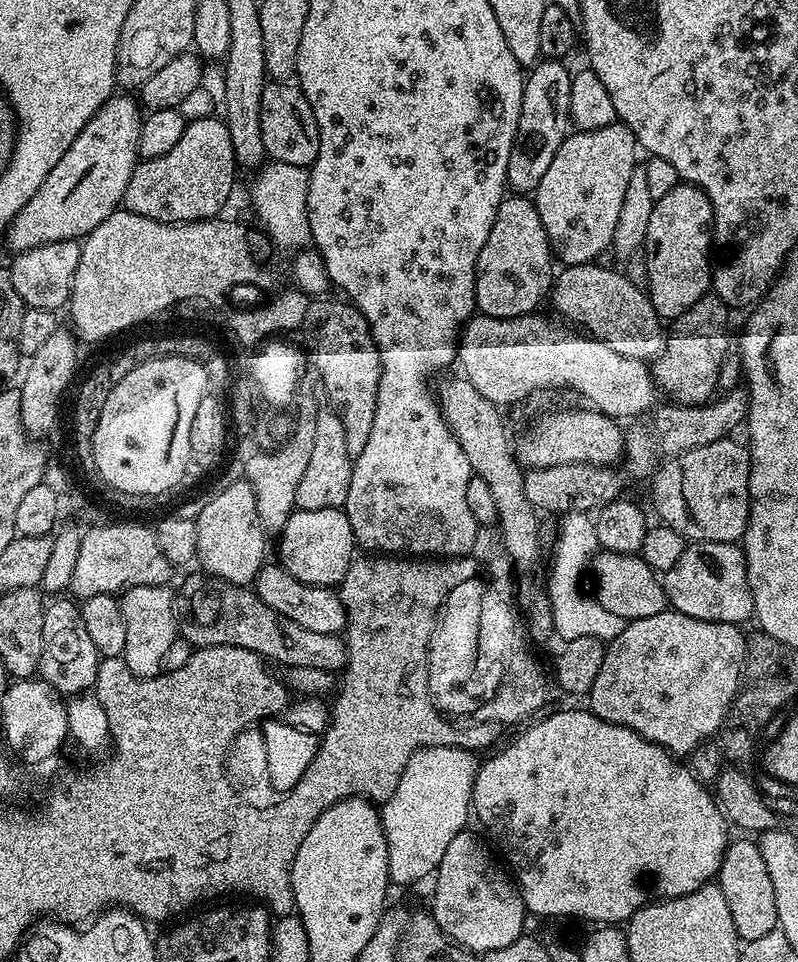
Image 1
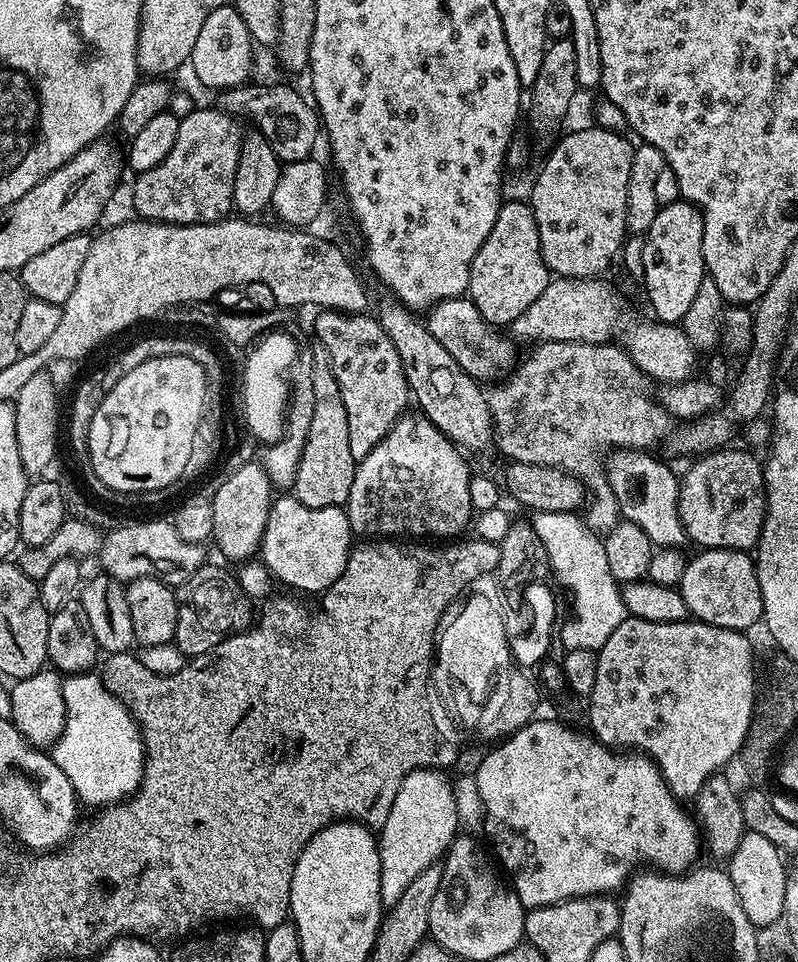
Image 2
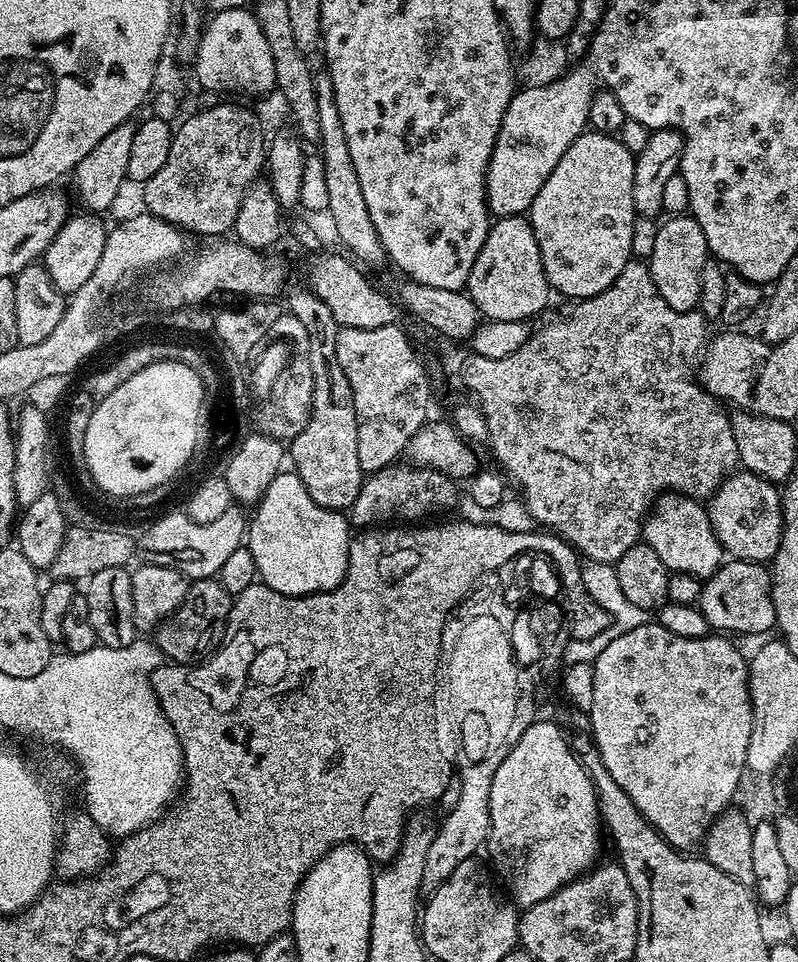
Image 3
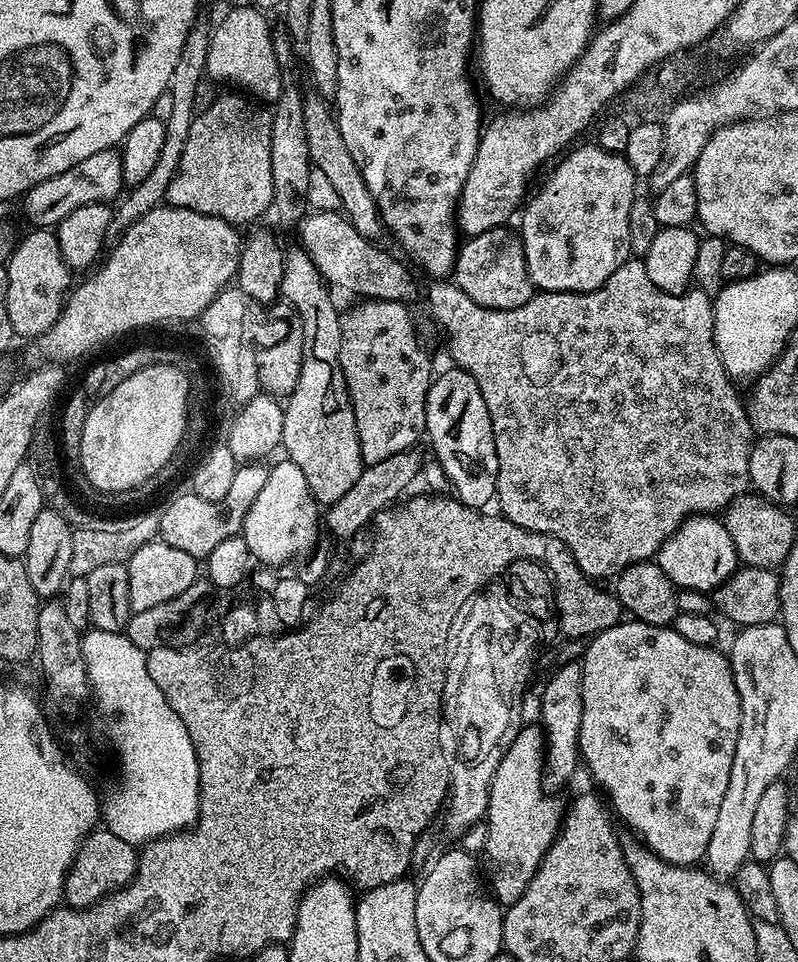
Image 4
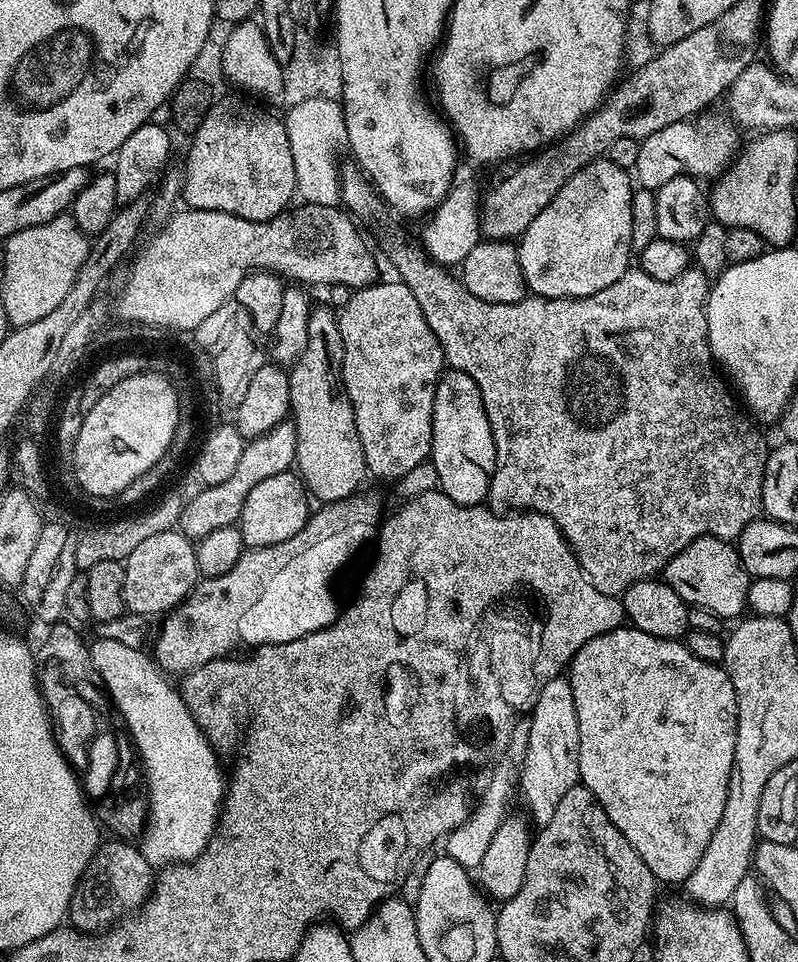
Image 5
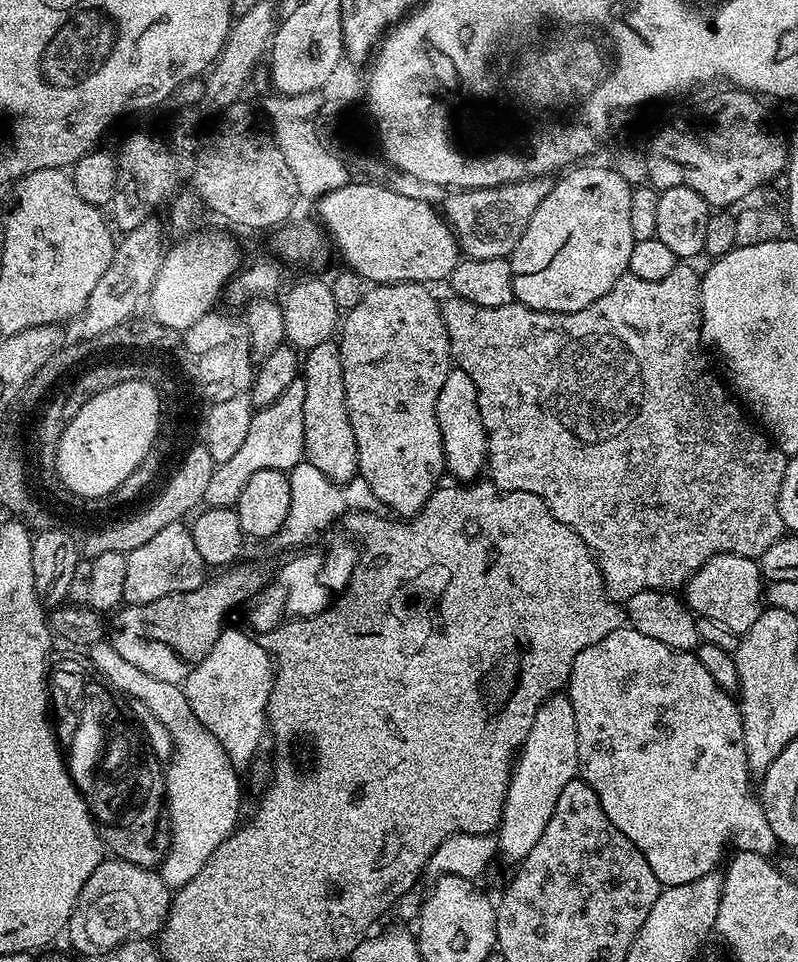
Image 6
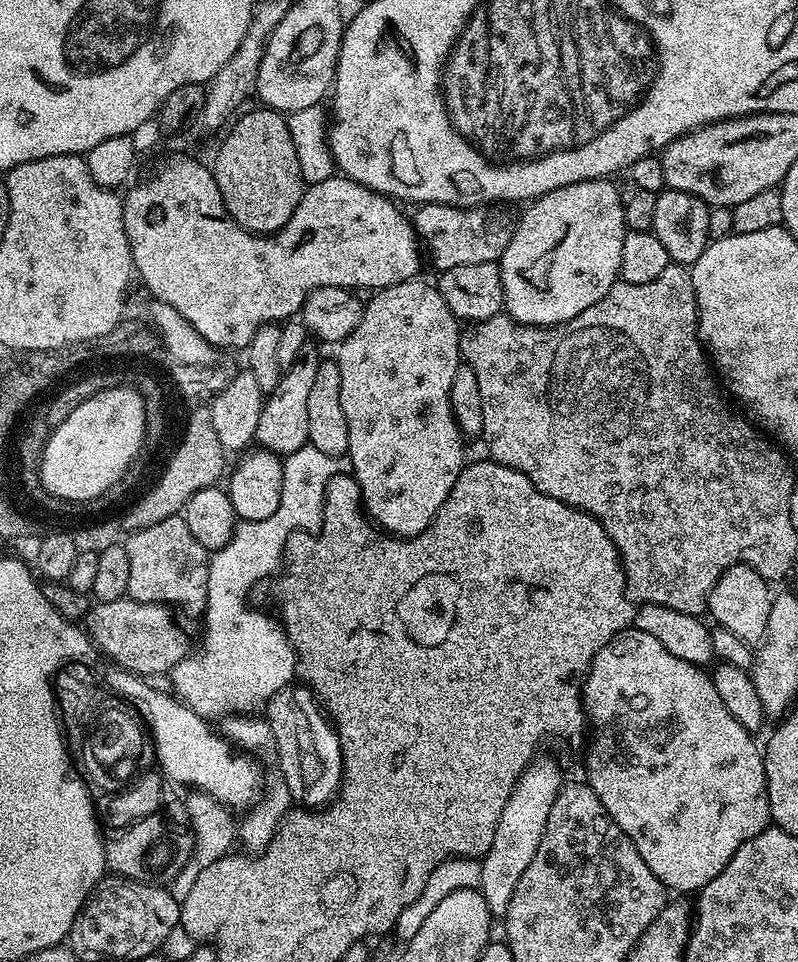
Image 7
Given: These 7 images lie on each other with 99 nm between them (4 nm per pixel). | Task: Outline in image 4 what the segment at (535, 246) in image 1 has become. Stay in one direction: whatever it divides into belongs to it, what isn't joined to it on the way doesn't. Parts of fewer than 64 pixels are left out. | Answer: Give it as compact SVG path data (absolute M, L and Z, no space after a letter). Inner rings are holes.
M508 226L491 228L477 236L469 236L456 253L454 283L474 302L478 302L478 306L494 310L514 310L530 302L534 295L534 285L526 266L524 243L510 229Z

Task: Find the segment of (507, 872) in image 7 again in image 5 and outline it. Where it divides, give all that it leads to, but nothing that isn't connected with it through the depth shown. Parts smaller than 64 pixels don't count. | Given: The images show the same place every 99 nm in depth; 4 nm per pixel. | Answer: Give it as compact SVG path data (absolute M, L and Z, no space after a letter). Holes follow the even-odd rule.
M567 675L554 676L546 682L546 686L542 686L530 715L533 721L529 749L526 750L525 762L520 770L518 796L520 800L524 799L523 811L530 817L531 823L543 826L550 822L550 818L554 818L558 802L562 802L563 796L580 783L578 710L574 706L574 690L570 690Z

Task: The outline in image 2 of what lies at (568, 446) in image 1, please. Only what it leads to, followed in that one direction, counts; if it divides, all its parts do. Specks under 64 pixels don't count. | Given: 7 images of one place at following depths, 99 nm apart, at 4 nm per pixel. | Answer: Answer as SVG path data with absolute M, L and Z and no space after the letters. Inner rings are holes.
M620 450L607 461L606 475L608 485L620 503L621 517L641 528L652 545L656 548L680 548L689 543L680 517L681 477L672 473L670 465L655 460L646 450Z

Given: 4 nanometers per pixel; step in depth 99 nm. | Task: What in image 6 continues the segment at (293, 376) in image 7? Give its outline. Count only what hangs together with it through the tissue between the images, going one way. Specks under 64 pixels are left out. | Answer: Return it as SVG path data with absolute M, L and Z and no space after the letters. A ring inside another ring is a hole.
M297 378L278 394L278 398L265 408L256 408L250 418L250 431L246 442L230 457L230 462L216 465L214 474L206 486L203 503L209 508L230 508L238 502L238 494L250 482L258 470L278 470L289 473L304 460L304 439L306 438L306 382Z

